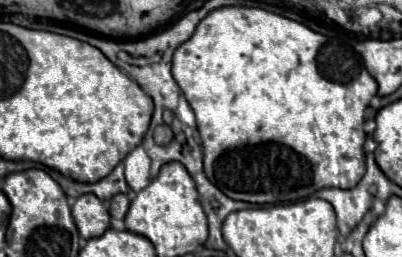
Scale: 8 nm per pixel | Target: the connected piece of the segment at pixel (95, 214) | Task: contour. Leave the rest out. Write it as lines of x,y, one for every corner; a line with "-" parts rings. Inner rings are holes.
83,194
75,200
73,208
73,220
77,224
79,234
89,240
95,236
101,236
109,228
109,212
105,210
103,202
95,194

